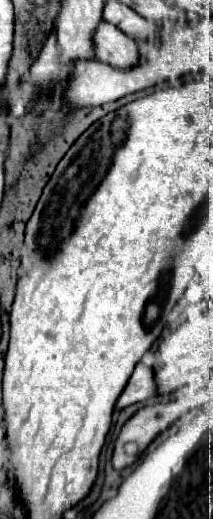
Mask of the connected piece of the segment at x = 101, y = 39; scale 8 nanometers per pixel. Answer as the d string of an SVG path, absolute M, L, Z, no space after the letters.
M101 21L95 27L93 49L99 61L109 63L113 67L133 67L139 59L135 41L107 21Z

